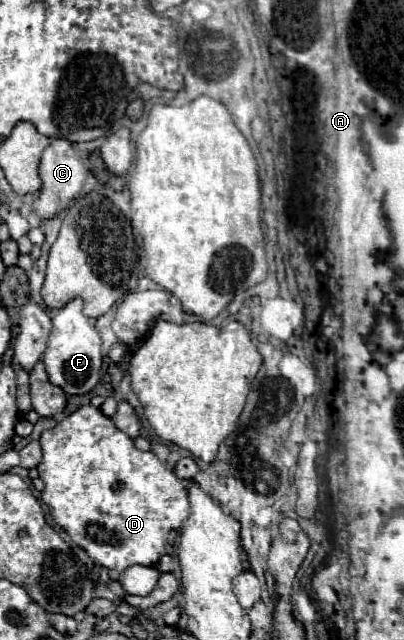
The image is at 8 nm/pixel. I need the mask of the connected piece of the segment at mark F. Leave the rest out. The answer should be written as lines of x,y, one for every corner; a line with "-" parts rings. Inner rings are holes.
76,297
52,315
52,333
46,343
46,351
42,355
50,383
62,387
68,395
88,393
100,381
100,367
102,367
100,335
94,329
92,321
82,313
82,307
84,301

